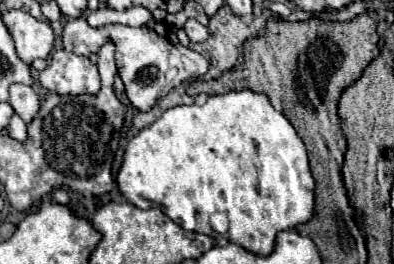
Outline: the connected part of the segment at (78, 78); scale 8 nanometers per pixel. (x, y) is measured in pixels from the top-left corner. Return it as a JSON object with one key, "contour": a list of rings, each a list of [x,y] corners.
{"contour":[[[65,48],[53,52],[49,66],[39,72],[37,82],[61,96],[95,96],[101,88],[97,66],[87,56],[67,52]]]}

